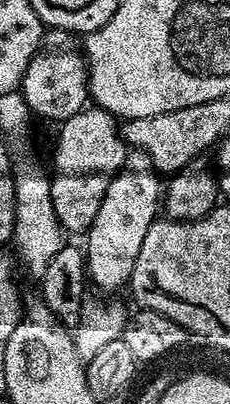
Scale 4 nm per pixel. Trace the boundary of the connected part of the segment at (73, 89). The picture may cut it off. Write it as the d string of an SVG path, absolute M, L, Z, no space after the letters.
M68 48L41 52L32 59L22 78L21 93L33 116L61 123L82 111L89 102L89 67L85 56Z

